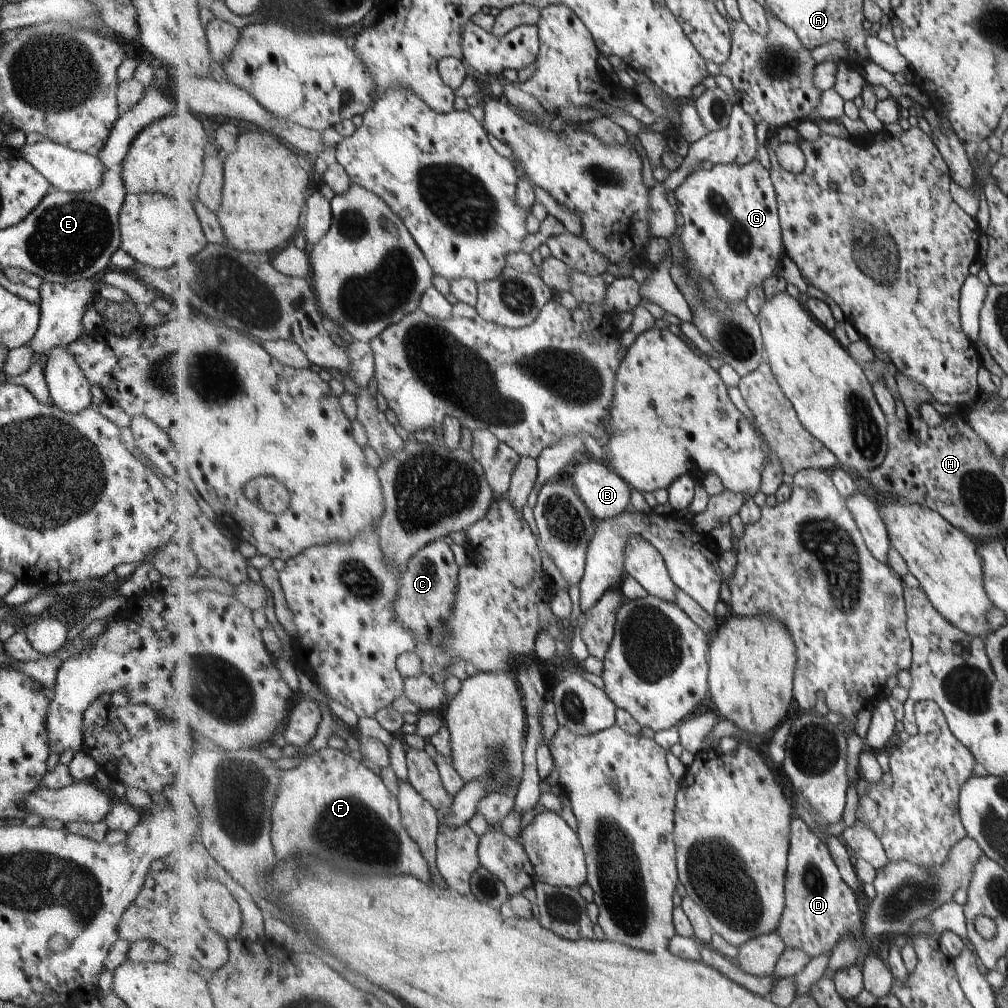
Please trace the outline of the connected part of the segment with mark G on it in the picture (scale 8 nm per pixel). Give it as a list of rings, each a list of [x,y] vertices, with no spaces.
[[[758,159],[744,165],[721,162],[710,170],[695,171],[675,190],[675,196],[676,208],[684,218],[679,237],[684,244],[684,263],[690,279],[711,279],[720,295],[728,301],[746,302],[753,288],[761,287],[770,276],[777,276],[776,270],[780,269],[781,256],[785,253],[778,194],[770,170]]]

